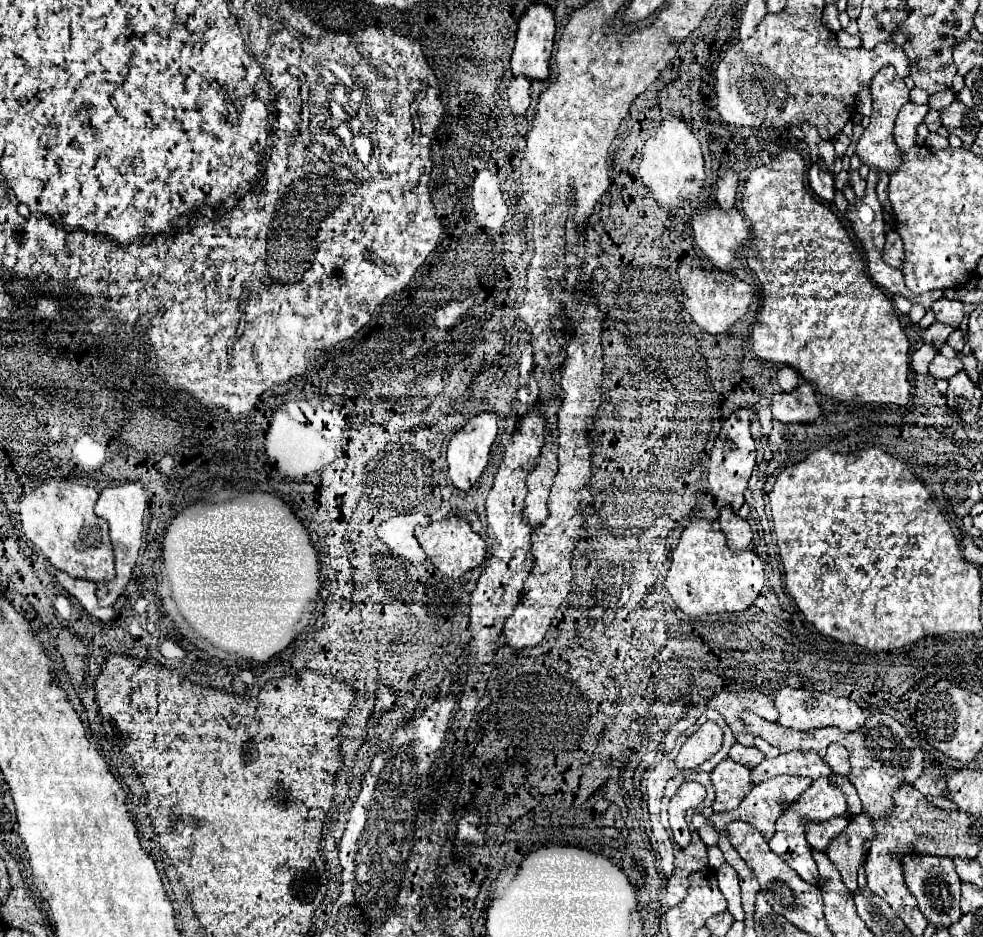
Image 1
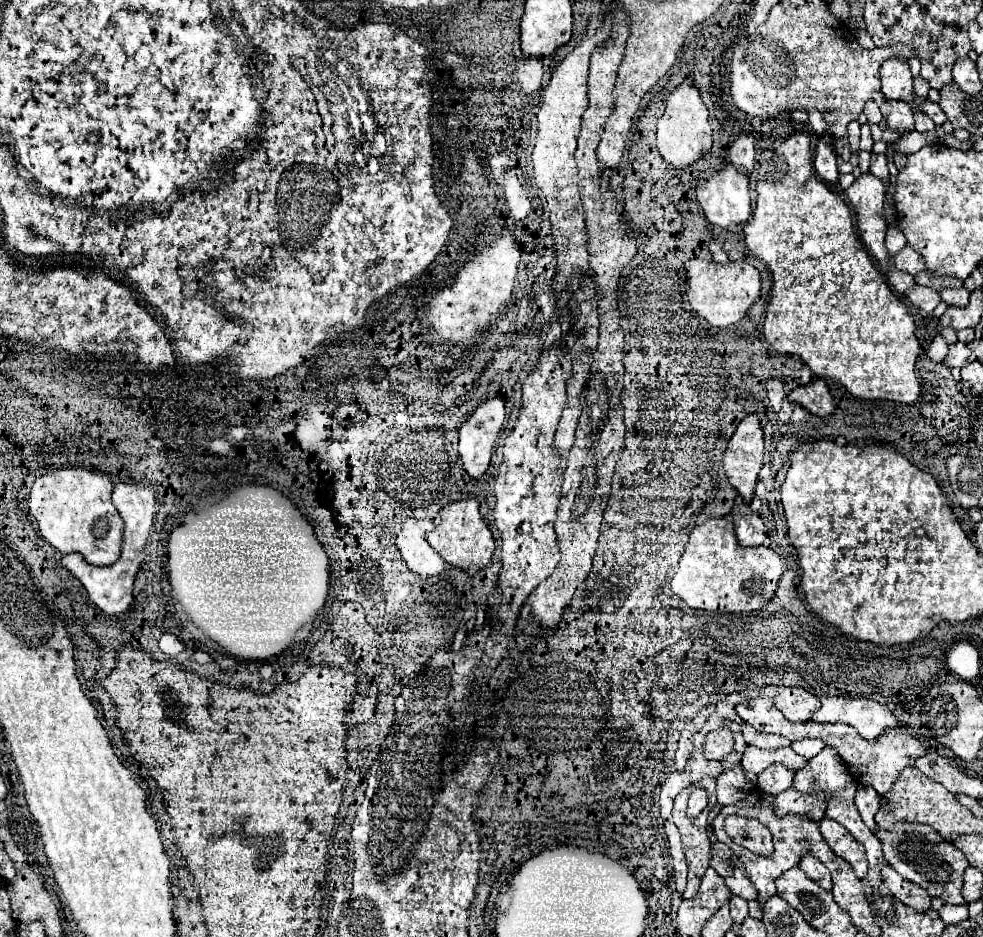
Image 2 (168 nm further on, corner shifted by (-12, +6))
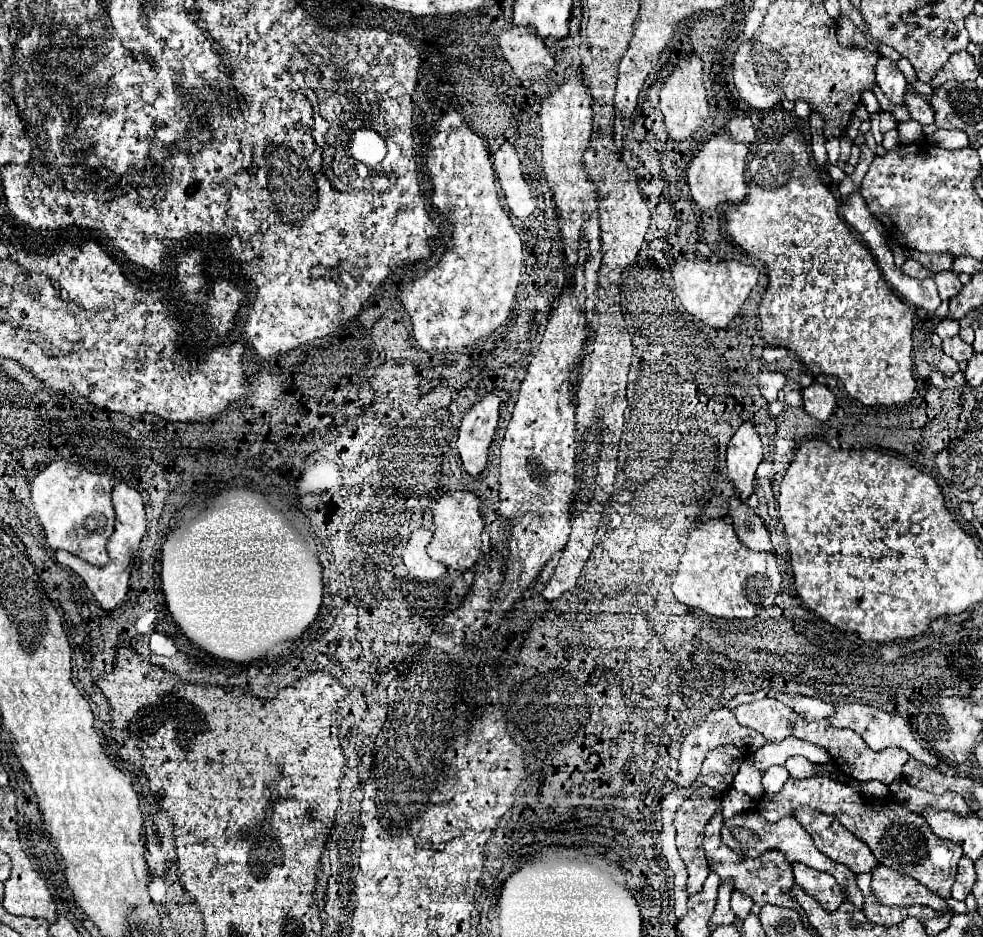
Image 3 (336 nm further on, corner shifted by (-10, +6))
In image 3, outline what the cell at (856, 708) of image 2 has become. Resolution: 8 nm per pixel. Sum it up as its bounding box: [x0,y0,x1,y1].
[828,704,938,766]

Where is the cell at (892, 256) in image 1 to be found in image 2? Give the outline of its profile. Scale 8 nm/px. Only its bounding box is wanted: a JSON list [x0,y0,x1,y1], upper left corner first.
[894,246,924,276]

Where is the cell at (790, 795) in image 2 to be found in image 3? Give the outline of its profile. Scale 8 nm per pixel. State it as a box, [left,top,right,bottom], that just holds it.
[758,776,962,898]

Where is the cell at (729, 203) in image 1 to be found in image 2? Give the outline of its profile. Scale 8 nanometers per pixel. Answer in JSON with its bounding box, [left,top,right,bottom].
[728,134,756,174]

